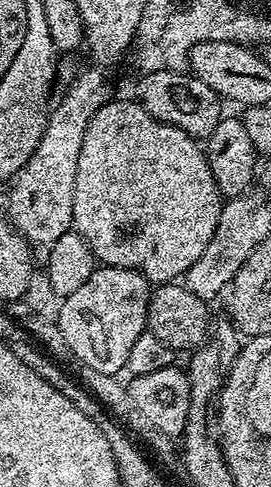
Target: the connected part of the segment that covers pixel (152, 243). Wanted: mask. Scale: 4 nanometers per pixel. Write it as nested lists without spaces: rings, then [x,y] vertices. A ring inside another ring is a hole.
[[[136,99],[108,100],[87,122],[87,134],[83,134],[83,150],[79,150],[79,166],[75,170],[75,202],[73,203],[73,228],[91,246],[94,257],[106,268],[130,268],[141,272],[145,279],[154,285],[168,284],[184,277],[185,271],[195,262],[199,262],[199,254],[207,250],[207,242],[211,242],[211,234],[215,234],[215,226],[219,222],[223,197],[215,186],[215,178],[211,174],[209,160],[205,149],[194,137],[175,126],[157,120]]]

